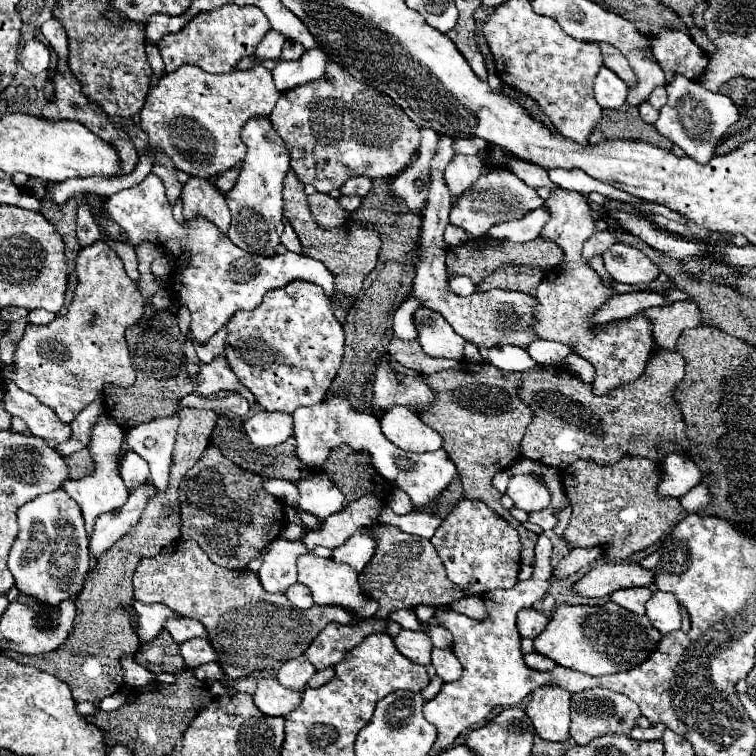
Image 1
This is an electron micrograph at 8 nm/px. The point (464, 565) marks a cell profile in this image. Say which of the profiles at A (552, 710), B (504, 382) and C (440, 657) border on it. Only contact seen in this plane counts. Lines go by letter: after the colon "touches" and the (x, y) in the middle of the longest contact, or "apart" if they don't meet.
A: apart
B: touches (503, 520)
C: apart

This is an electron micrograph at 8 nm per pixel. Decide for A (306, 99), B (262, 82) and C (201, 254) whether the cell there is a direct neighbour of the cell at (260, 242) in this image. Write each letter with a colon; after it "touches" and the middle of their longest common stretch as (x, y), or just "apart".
A: touches (281, 140)
B: touches (242, 139)
C: touches (248, 251)

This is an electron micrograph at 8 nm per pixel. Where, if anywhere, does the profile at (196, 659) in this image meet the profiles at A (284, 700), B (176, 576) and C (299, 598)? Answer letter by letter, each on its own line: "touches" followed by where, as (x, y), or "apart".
A: apart
B: touches (213, 648)
C: apart

